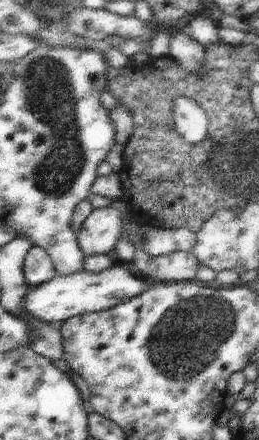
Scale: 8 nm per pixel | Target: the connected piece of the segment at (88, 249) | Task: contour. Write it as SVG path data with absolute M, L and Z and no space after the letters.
M113 206L95 208L87 214L77 232L77 244L83 256L103 254L107 256L109 250L119 242L121 232L121 218Z

